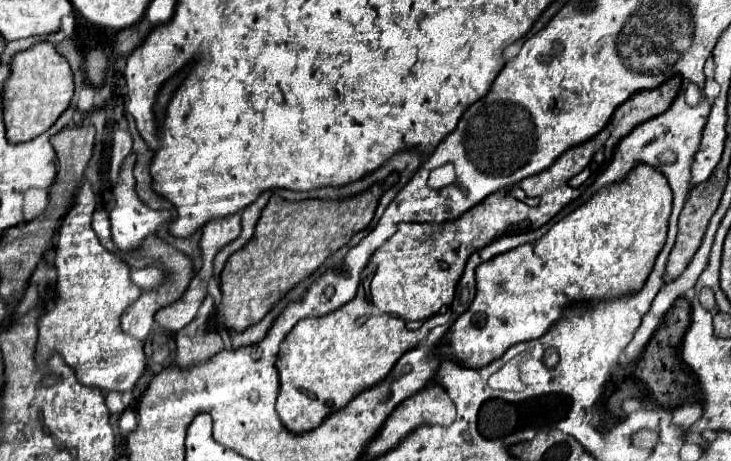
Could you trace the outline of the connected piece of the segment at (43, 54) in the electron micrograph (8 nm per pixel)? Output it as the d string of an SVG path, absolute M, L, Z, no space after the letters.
M37 42L31 48L17 52L9 64L9 78L1 90L7 140L11 144L21 144L49 130L69 108L73 88L73 70L51 42Z

